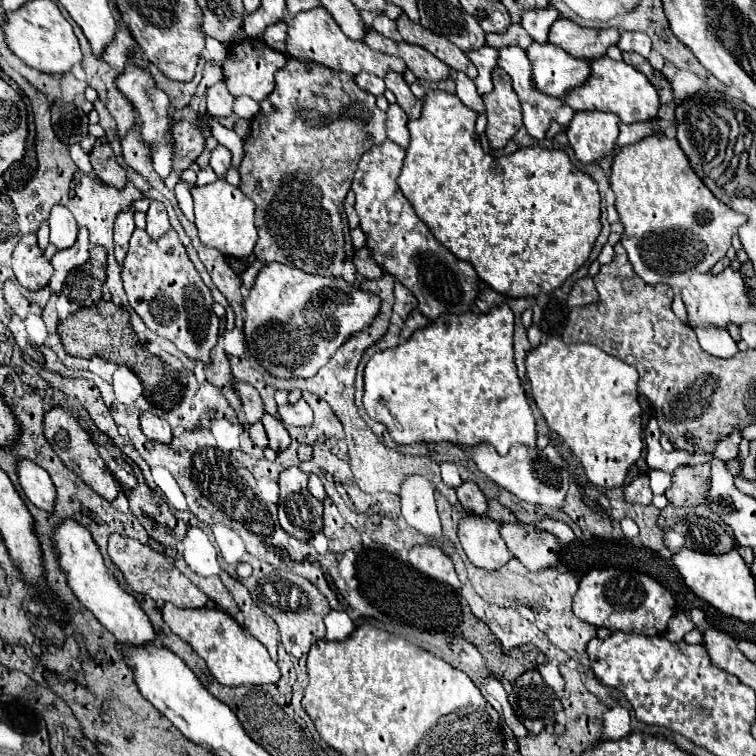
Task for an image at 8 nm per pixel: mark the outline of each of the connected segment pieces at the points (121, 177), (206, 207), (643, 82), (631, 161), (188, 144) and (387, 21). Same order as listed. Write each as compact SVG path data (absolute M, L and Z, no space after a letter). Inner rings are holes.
M97 138L93 150L91 150L91 164L93 164L93 172L97 178L101 178L105 184L111 184L115 188L123 188L127 184L127 176L125 176L125 168L117 164L113 150L107 142L107 138Z
M217 180L207 186L195 186L193 194L193 212L195 212L195 226L199 230L199 238L205 246L217 248L227 256L249 256L257 242L257 228L253 222L255 204L247 198L237 186L227 184L225 180Z
M601 56L591 62L591 76L589 82L583 84L581 88L575 88L573 92L565 94L565 104L569 104L575 112L577 110L603 110L603 112L613 112L621 118L625 124L633 122L643 122L643 120L653 120L659 114L661 100L655 90L655 86L635 70L633 66L625 64L623 60L617 62L609 56Z
M665 134L647 136L635 144L621 146L613 158L609 182L617 196L615 206L619 218L625 226L621 244L629 254L635 274L647 284L663 282L671 288L683 288L693 272L709 272L721 258L725 258L731 248L731 236L747 220L747 216L737 214L711 194L711 190L693 172L679 142Z
M183 120L171 124L171 144L173 144L173 168L171 174L165 178L165 186L169 190L175 188L181 172L189 168L189 164L193 164L195 158L205 148L203 134L199 132L199 128Z
M383 14L375 18L375 22L373 22L373 30L375 30L375 32L379 32L381 36L385 36L385 38L401 40L401 36L399 36L399 32L397 32L397 28L395 28L395 22L393 22L391 18L383 16Z

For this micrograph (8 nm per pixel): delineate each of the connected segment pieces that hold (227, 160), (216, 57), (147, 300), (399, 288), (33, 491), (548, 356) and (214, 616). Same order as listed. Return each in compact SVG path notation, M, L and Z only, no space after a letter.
M217 146L213 152L211 152L211 158L209 158L209 166L215 170L217 176L223 176L227 172L231 164L231 152L225 148L225 146Z
M205 38L205 48L209 53L209 59L215 64L223 64L226 60L229 50L214 38Z
M173 228L157 240L145 230L133 232L123 264L123 286L131 308L143 318L149 330L171 340L191 360L209 362L209 352L219 336L219 318L213 312L209 288L203 284Z
M395 282L395 306L393 306L393 312L399 314L405 320L413 308L417 308L417 298L401 282Z
M21 460L17 464L17 472L19 472L21 488L27 494L27 498L37 508L41 508L45 512L53 512L57 492L55 492L55 486L53 486L49 474L31 460Z
M549 336L537 348L533 348L525 360L527 376L533 388L533 402L541 410L549 428L569 446L573 456L585 470L585 476L595 486L623 486L629 466L643 452L641 438L641 404L639 404L639 372L627 362L613 358L593 344L565 344L559 336Z
M165 604L161 608L163 620L169 628L179 634L185 642L193 646L193 650L205 658L209 672L223 686L243 686L243 684L273 684L281 678L277 664L269 658L263 644L249 636L245 628L241 628L227 612L219 608L177 608L173 604Z

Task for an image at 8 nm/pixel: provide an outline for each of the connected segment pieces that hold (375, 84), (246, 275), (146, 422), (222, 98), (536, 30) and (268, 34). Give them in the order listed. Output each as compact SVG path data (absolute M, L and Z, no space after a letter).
M369 72L357 74L357 84L359 84L361 88L365 88L367 92L371 92L373 96L381 96L381 94L385 92L385 82L383 82L381 78L369 74Z
M255 260L245 272L243 272L243 276L241 276L241 280L243 280L243 286L245 288L251 288L253 286L253 280L257 278L257 272L263 268L263 262L261 260Z
M143 412L139 420L141 420L141 430L147 438L163 442L163 444L169 444L169 440L173 438L169 424L165 420L161 420L159 416L155 416L151 412Z
M223 81L207 90L206 105L208 111L217 117L227 117L233 114L234 97L231 96Z
M547 6L547 8L537 8L537 10L525 12L521 24L523 24L523 30L525 30L535 42L545 44L545 42L547 42L547 36L549 36L549 28L551 28L551 24L553 24L557 18L559 18L559 12L557 12L553 6Z
M279 22L275 26L269 26L263 34L263 40L273 48L273 50L281 50L285 52L287 50L287 44L285 44L285 38L287 38L287 24L285 22Z

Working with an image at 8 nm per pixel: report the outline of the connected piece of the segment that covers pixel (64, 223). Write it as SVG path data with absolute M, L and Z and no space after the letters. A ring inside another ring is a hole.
M53 206L47 224L49 224L51 244L55 244L59 250L75 244L79 226L77 226L73 214L65 206Z

